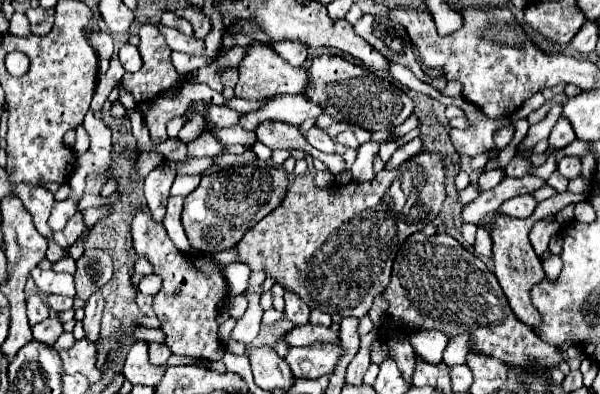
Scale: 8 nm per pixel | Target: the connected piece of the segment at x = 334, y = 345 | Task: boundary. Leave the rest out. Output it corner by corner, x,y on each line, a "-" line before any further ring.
319,342
307,348
291,348
287,354
287,362
297,378
319,378
333,372
341,354
341,342

